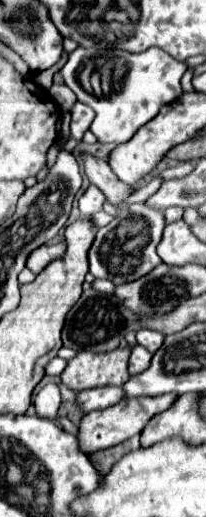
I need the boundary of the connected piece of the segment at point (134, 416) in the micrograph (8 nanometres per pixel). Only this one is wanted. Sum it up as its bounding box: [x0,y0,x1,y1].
[77,393,177,455]

